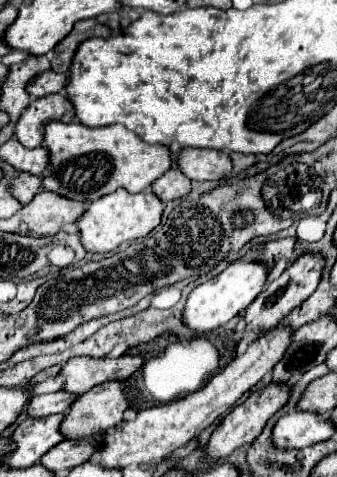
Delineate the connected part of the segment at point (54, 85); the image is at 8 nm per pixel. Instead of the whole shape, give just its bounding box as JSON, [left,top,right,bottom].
[26,70,66,98]

